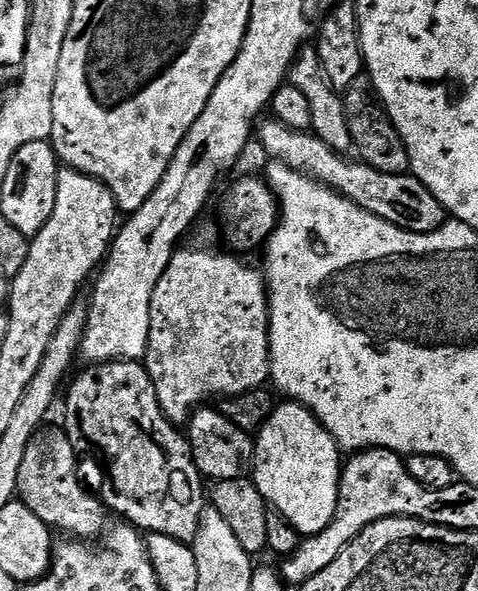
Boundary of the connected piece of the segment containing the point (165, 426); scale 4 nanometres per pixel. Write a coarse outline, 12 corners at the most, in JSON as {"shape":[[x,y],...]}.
{"shape":[[144,363],[68,385],[64,427],[101,452],[99,496],[192,545],[207,488]]}

